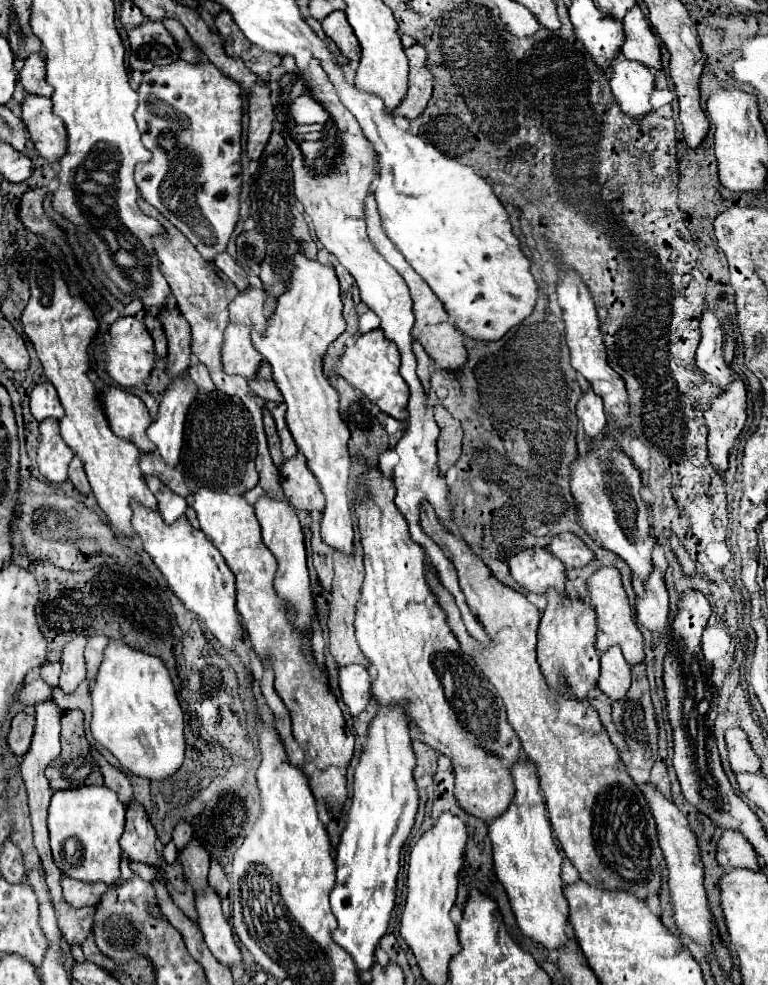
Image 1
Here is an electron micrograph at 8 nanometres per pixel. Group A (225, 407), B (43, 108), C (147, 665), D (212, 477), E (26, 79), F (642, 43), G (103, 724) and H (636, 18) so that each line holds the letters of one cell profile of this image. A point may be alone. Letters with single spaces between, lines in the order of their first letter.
A D
B
C G
E
F H

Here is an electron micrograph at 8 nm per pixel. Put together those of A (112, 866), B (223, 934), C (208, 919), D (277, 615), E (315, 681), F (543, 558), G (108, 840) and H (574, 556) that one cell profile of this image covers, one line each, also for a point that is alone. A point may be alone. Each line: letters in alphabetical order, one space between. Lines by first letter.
A G
B C
D E
F
H

